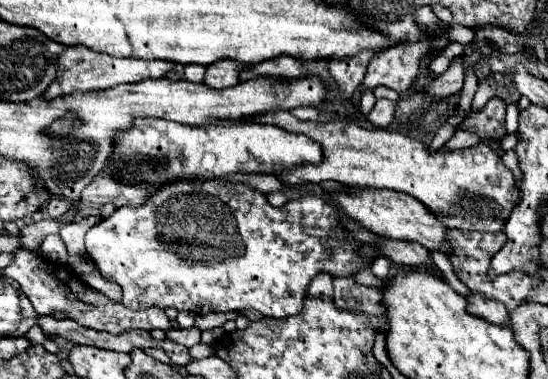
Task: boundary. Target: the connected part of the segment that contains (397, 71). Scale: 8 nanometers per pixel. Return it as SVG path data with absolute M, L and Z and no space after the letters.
M462 25L453 27L449 33L451 33L451 35L448 33L442 33L428 40L416 41L416 43L408 43L408 41L404 41L404 43L400 43L400 45L396 45L396 47L388 47L388 49L380 51L378 55L374 55L374 57L372 57L372 61L370 61L370 65L368 65L368 71L366 71L366 77L364 77L362 85L360 85L360 87L354 91L354 95L352 95L352 103L354 103L354 107L356 107L356 109L360 107L360 97L362 97L362 93L364 93L364 91L368 91L368 89L376 89L378 85L390 87L390 89L394 89L394 91L398 91L398 93L408 91L408 87L412 85L414 77L418 75L420 59L428 53L428 49L430 49L430 47L442 49L442 47L446 47L446 45L454 41L465 46L466 44L474 41L475 37L474 29L469 29Z

